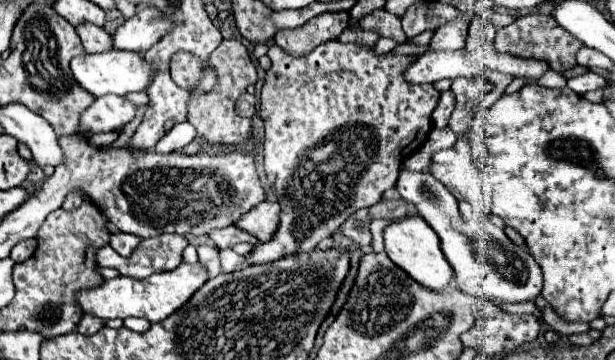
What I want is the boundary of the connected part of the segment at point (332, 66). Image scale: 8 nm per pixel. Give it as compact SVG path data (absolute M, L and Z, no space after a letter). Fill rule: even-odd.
M339 41L323 43L301 57L289 55L273 43L267 55L271 59L271 69L261 89L259 115L265 123L265 173L281 205L281 213L273 239L253 247L243 261L245 267L309 253L321 239L331 237L353 211L379 203L383 193L397 183L401 163L425 143L431 131L431 113L439 101L439 93L433 85L405 83L403 71L415 61L409 55L373 55L371 47L345 45Z

